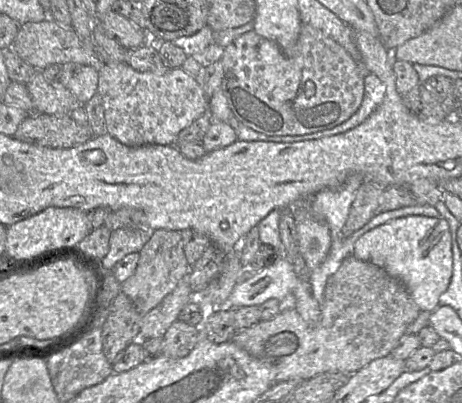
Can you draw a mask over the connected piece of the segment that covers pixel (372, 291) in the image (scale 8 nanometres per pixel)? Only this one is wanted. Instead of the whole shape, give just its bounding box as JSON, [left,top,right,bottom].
[231,255,419,382]

